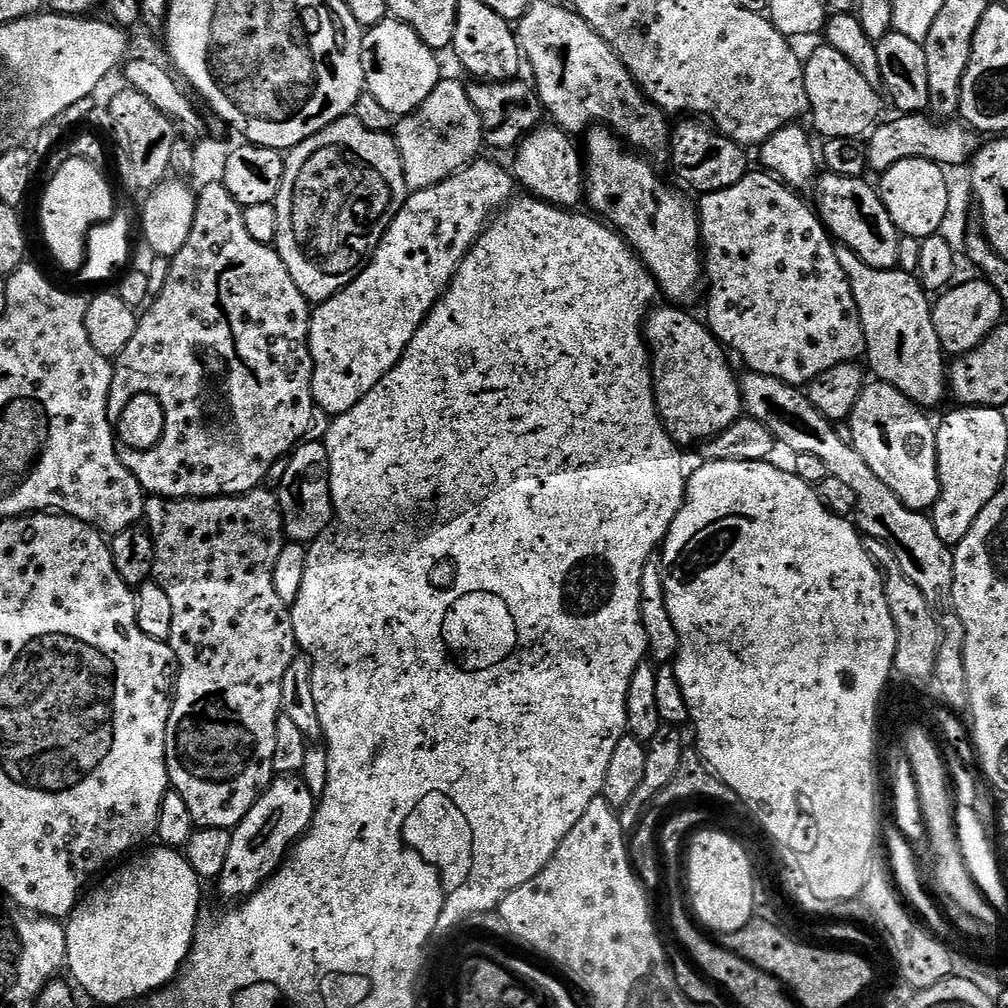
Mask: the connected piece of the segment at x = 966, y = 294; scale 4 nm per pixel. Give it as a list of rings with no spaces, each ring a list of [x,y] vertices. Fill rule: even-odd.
[[[979,278],[964,286],[951,286],[935,297],[932,306],[934,330],[938,330],[938,342],[949,357],[959,358],[973,352],[1005,319],[1002,298],[994,286]]]

